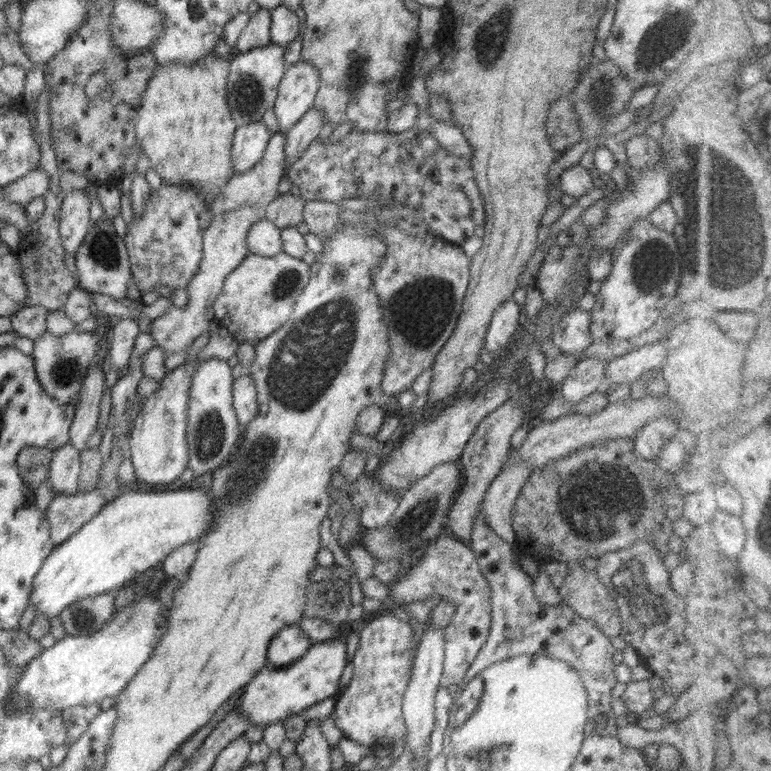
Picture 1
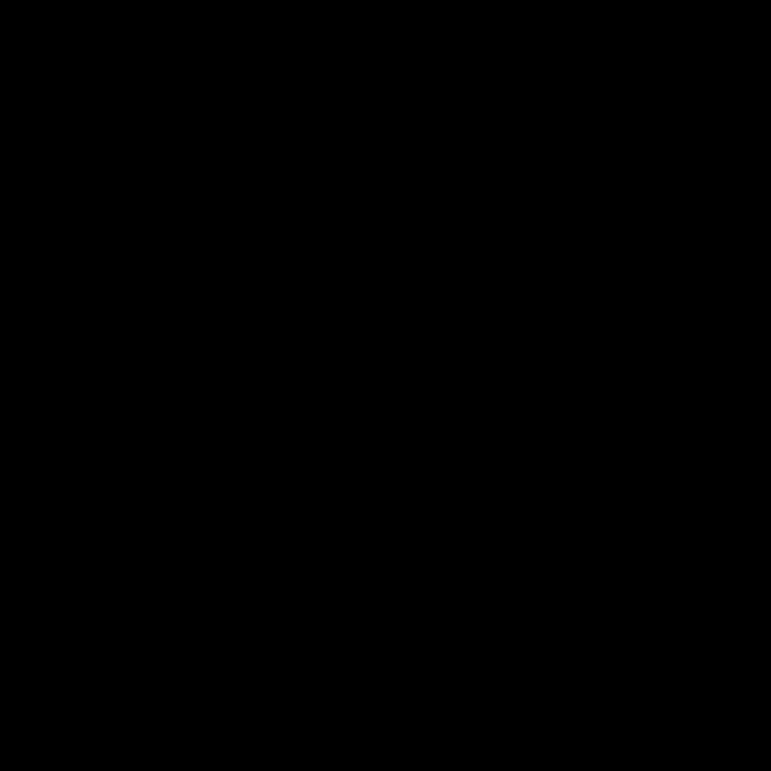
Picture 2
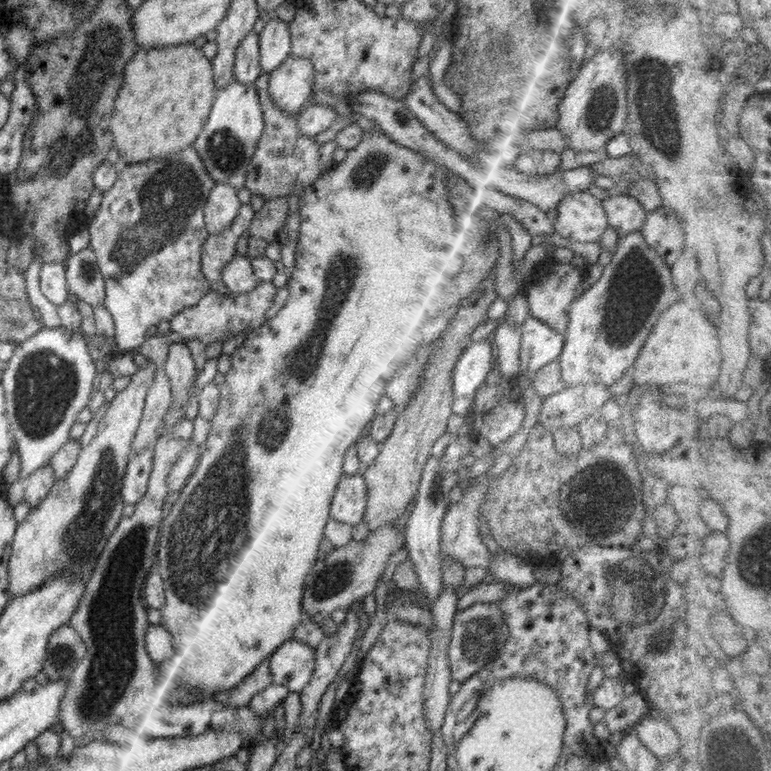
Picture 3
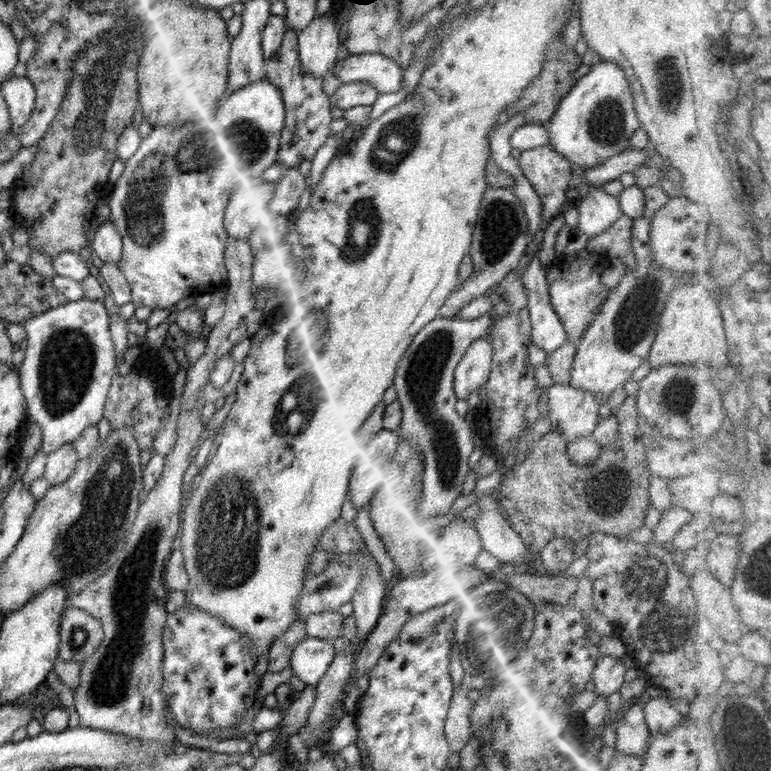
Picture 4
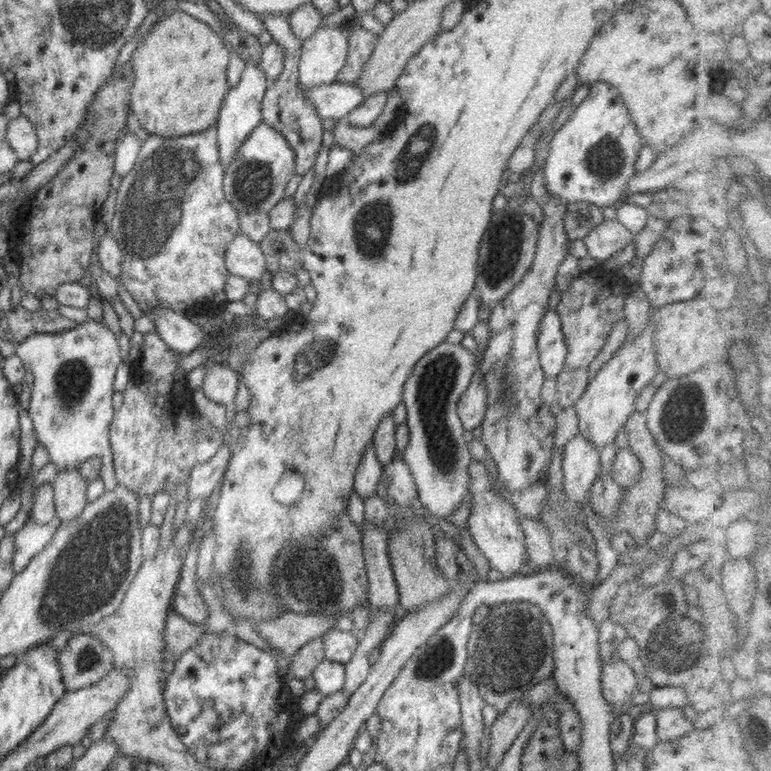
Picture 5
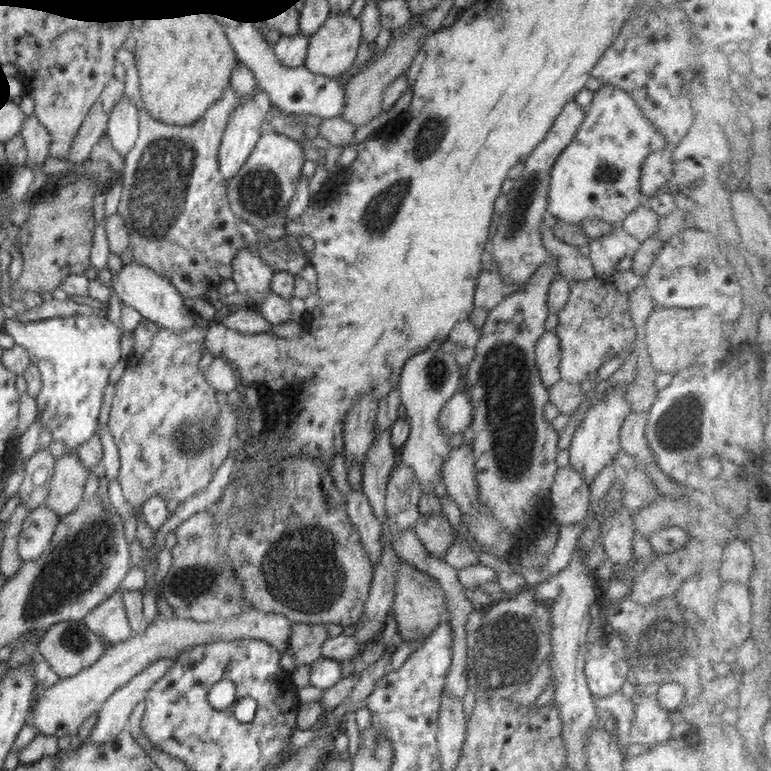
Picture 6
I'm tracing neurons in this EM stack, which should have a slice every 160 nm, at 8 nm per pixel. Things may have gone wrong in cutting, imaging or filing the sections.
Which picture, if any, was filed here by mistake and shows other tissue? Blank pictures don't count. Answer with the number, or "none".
none

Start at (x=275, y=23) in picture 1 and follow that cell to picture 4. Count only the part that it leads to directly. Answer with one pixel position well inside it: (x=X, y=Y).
(x=301, y=2)

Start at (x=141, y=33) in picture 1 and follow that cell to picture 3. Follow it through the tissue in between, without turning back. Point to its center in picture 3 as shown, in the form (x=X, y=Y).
(x=178, y=9)

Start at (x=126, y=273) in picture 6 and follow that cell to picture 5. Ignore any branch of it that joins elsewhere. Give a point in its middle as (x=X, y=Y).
(x=178, y=331)

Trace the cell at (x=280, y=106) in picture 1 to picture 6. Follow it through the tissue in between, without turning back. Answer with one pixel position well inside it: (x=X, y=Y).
(x=332, y=51)

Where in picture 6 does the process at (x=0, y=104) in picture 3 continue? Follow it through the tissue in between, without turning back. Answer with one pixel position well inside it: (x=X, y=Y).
(x=37, y=139)

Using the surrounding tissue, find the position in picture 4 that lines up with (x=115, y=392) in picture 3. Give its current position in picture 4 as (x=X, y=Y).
(x=136, y=372)

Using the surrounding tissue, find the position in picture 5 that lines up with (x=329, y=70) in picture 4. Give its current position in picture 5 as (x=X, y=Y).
(x=331, y=97)

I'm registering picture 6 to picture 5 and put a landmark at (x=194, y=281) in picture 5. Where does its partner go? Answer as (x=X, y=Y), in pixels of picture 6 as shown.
(x=196, y=273)

